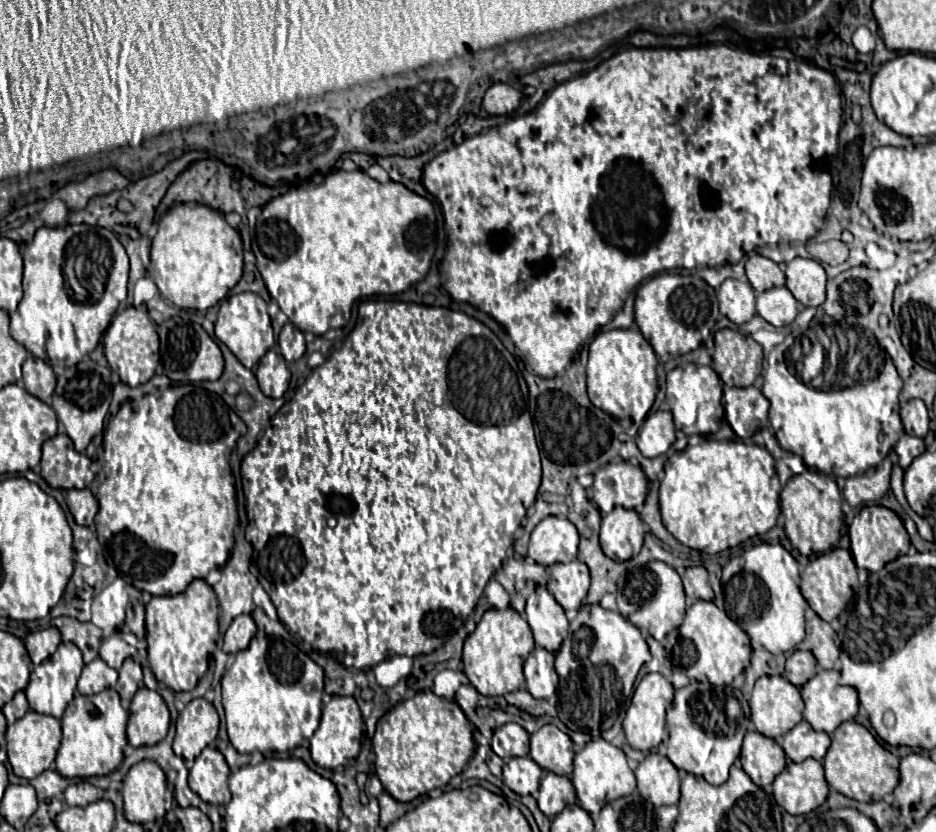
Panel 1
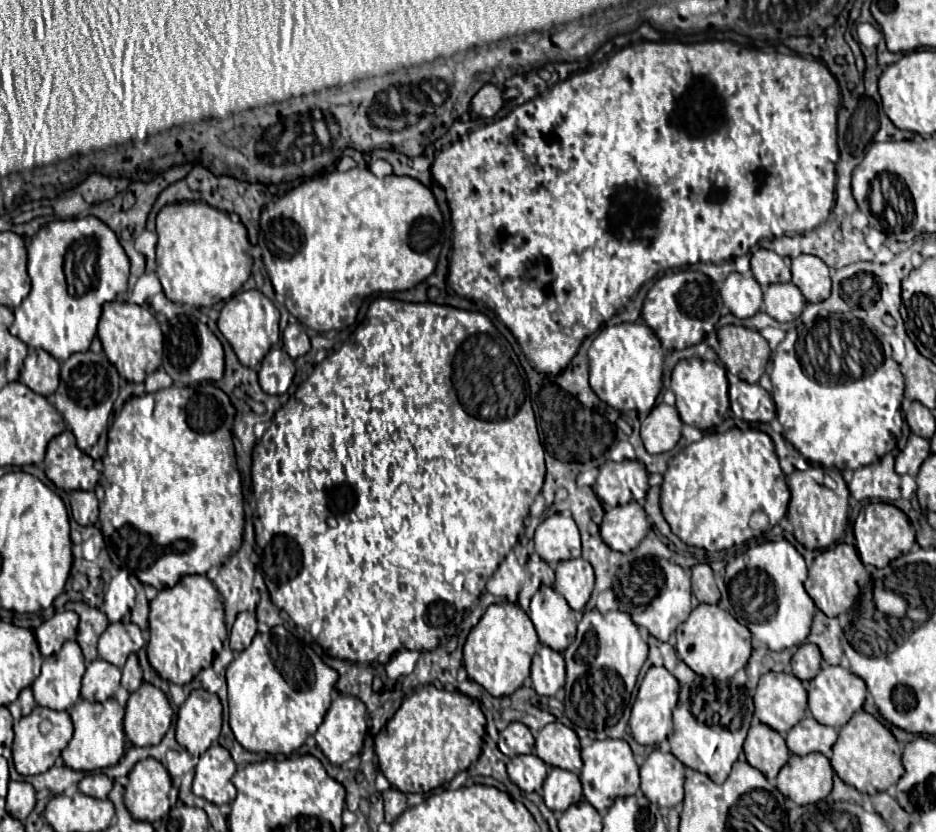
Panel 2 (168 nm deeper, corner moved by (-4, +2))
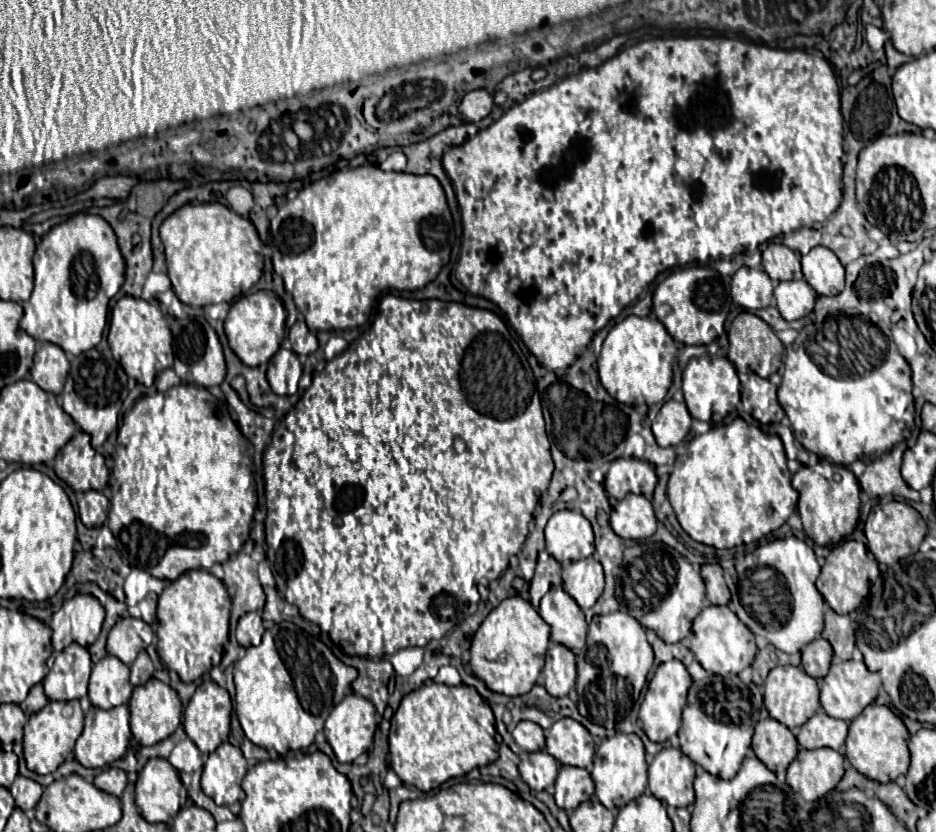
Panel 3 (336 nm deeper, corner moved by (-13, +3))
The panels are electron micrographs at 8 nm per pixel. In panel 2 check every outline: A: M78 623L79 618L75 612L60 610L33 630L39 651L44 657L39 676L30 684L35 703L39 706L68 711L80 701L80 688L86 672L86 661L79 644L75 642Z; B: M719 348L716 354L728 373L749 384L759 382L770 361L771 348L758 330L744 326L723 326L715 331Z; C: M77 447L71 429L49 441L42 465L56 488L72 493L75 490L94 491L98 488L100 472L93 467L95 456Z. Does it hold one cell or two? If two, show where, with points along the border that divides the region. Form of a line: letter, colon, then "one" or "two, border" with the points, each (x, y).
A: two, border (75, 639), (67, 639), (57, 651), (44, 657)
B: one
C: one

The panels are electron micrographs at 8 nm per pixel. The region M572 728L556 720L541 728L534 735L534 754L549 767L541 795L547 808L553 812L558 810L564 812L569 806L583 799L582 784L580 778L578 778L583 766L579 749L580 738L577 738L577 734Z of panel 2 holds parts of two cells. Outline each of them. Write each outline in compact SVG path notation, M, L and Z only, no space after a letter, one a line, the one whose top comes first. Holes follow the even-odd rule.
M554 721L534 735L534 754L548 767L580 773L583 761L580 756L580 738L573 727Z
M550 767L542 786L542 799L549 810L567 810L583 799L582 784L578 773Z

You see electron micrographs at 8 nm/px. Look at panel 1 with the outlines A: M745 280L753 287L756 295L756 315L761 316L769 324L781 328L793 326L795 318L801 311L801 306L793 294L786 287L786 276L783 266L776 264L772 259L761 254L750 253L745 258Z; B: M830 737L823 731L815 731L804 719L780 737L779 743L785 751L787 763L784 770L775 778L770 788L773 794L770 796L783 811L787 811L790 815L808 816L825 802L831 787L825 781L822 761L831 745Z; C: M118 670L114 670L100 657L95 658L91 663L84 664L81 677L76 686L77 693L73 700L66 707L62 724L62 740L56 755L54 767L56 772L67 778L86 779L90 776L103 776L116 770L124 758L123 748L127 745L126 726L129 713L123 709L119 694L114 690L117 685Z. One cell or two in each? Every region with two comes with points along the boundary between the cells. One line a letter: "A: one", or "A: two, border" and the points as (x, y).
A: two, border (785, 286), (771, 287), (757, 294)
B: two, border (787, 760), (797, 762), (807, 757), (812, 757), (821, 761)
C: two, border (113, 689), (108, 687), (97, 693), (90, 694), (77, 692)

